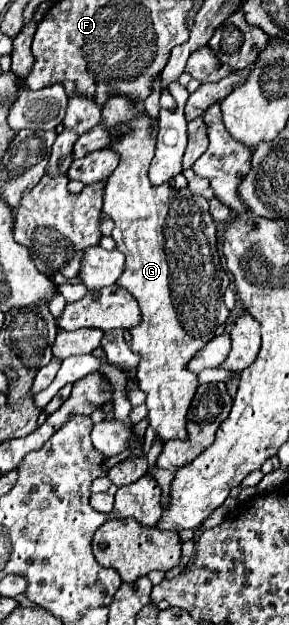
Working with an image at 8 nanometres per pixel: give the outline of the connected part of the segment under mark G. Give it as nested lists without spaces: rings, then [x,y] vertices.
[[[111,95],[103,107],[103,125],[115,129],[125,125],[127,131],[111,139],[109,149],[113,149],[121,161],[117,169],[107,177],[103,191],[103,213],[109,215],[115,223],[111,237],[115,241],[115,249],[125,255],[125,271],[117,279],[117,285],[133,295],[141,309],[139,325],[131,327],[131,351],[141,357],[137,365],[137,381],[139,389],[147,393],[147,409],[149,409],[149,425],[155,429],[157,437],[163,441],[169,439],[187,439],[185,431],[185,415],[191,405],[191,399],[197,391],[197,375],[187,371],[189,359],[215,337],[215,331],[227,321],[229,311],[223,303],[223,293],[229,285],[229,275],[221,269],[219,253],[217,253],[217,227],[209,213],[209,203],[201,195],[185,189],[175,189],[169,183],[151,185],[147,177],[147,169],[151,165],[155,153],[155,137],[157,137],[157,121],[149,119],[135,101],[123,95]]]

